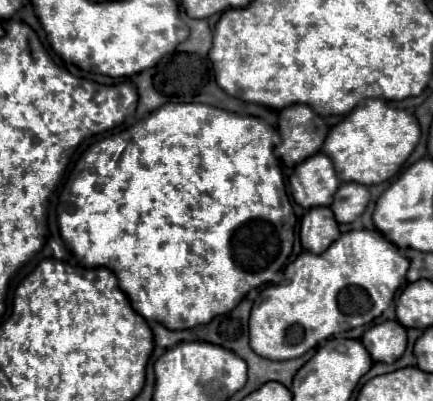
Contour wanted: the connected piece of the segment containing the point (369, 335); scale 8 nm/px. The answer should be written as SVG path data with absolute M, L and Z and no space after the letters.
M383 322L371 326L363 334L361 342L375 362L393 364L405 352L407 332L399 322Z

